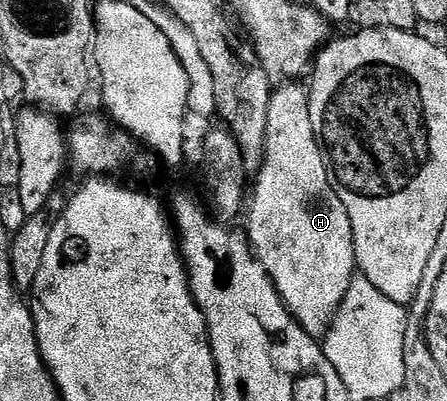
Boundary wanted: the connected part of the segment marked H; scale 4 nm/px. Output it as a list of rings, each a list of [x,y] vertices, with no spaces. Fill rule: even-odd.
[[[298,82],[279,84],[282,85],[279,88],[277,85],[270,93],[266,155],[256,174],[258,181],[255,184],[253,181],[252,199],[248,204],[250,247],[278,287],[287,310],[297,318],[309,336],[322,338],[333,324],[340,302],[344,302],[344,294],[348,294],[348,286],[356,275],[352,222],[348,218],[348,210],[344,210],[344,202],[340,202],[324,149],[312,126],[309,91],[303,85],[301,88]]]

